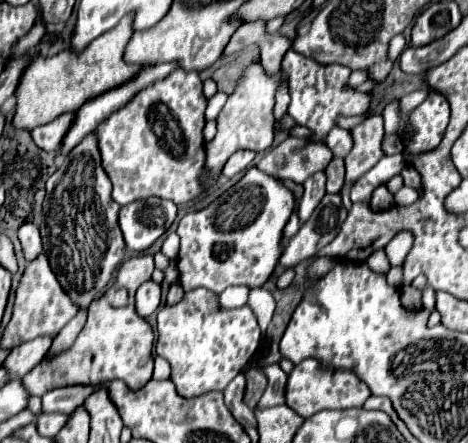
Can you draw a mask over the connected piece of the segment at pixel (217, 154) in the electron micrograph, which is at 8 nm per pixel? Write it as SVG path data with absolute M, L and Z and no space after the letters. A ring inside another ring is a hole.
M254 63L246 67L242 77L236 83L236 89L228 95L226 105L222 107L218 119L216 119L216 137L206 145L206 163L204 163L204 177L202 177L202 189L208 191L216 185L224 163L228 157L238 149L250 149L250 151L266 151L272 145L272 127L274 127L274 95L280 85L280 79L268 75L260 63Z

